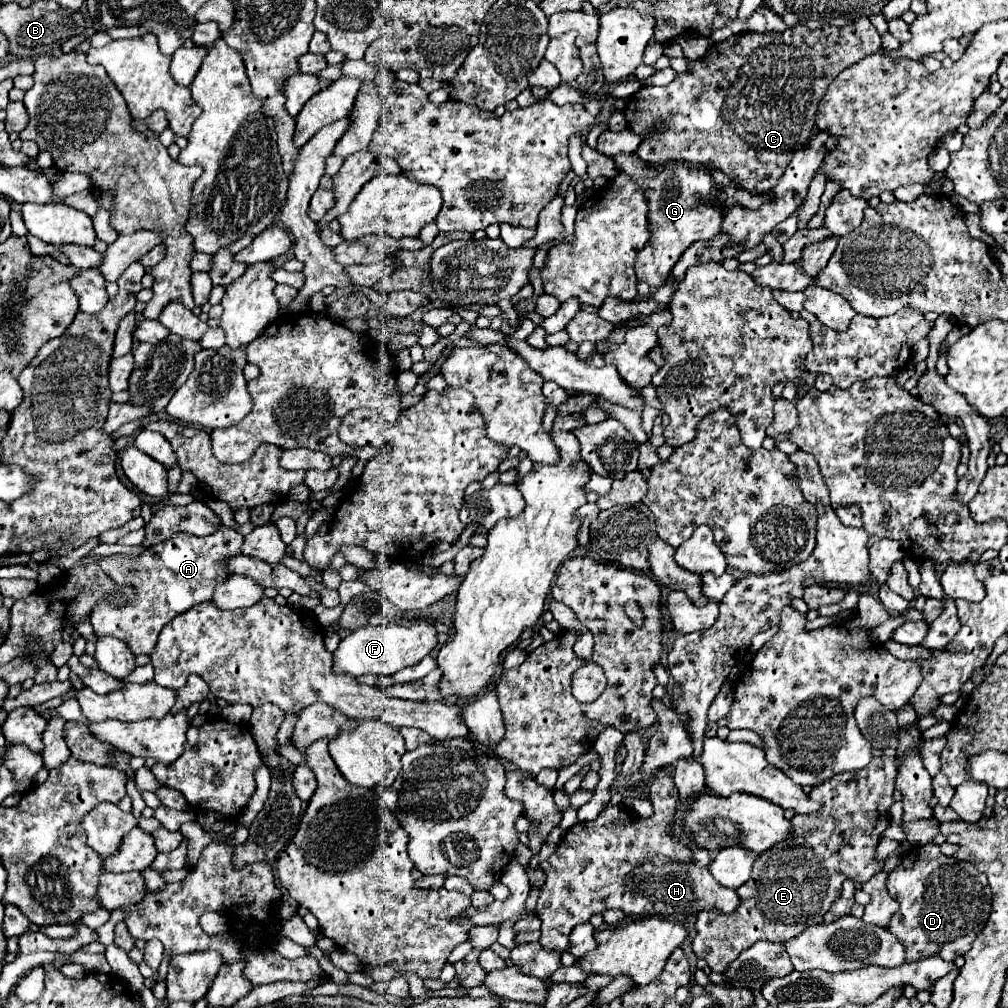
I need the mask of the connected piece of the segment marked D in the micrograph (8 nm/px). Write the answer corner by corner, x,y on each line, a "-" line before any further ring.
936,843
912,847
912,855
906,853
902,863
890,871
886,885
888,893
900,903
888,931
904,941
908,961
928,953
940,953
946,961
964,955
984,929
992,907
992,893
986,877
978,873
972,863
942,855

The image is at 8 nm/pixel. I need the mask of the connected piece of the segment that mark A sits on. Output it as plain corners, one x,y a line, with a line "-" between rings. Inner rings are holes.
220,525
220,527
216,527
216,531
212,535
206,535
206,537
194,537
190,533
178,533
178,535
170,537
168,541
162,541
162,543
158,543
154,547
148,547
140,555
140,559
132,563
130,571
128,571
128,559
124,559
124,557
112,555
112,557
100,559
98,561
100,569
104,573
108,573
108,577
118,585
118,591
116,593
106,593
98,601
98,605
92,609
90,623
94,627
94,633
98,637
112,635
112,637
124,641
132,649
134,655
152,655
152,651
156,647
158,633
168,621
172,621
176,615
184,613
186,609
192,609
194,605
200,605
204,601
212,601
214,589
218,587
218,583
222,583
222,581
226,581
230,577
228,557
240,555
242,545
244,545
244,535
242,533
238,533
236,529
-
126,585
134,587
134,597
132,599
128,599
124,595

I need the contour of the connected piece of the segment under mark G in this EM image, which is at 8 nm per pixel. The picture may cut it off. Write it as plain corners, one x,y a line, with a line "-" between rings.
624,153
620,157
614,157
614,161
620,171
632,175
632,179
636,179
636,183
640,183
648,193
652,237
650,243
636,257
636,277
638,281
648,283
650,287
662,287
664,281
670,277
670,271
676,265
676,261
692,243
712,239
720,233
722,213
712,209
710,205
698,203
694,197
696,193
716,193
716,183
708,173
692,171
684,165
670,165
664,171
656,171
648,167
644,161
640,161
640,157
636,157
634,153

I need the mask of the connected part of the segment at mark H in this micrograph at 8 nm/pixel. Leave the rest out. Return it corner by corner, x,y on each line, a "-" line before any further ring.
660,775
636,787
638,795
652,803
652,817
644,819
624,803
608,807
594,821
570,827
558,841
556,851
540,863
546,881
536,911
542,919
540,943
544,949
566,951
568,933
606,909
622,909
630,919
660,915
680,923
682,913
694,915
714,909
730,915
740,907
738,893
720,887
706,867
694,863
694,847
674,835
678,827
678,793
672,777

